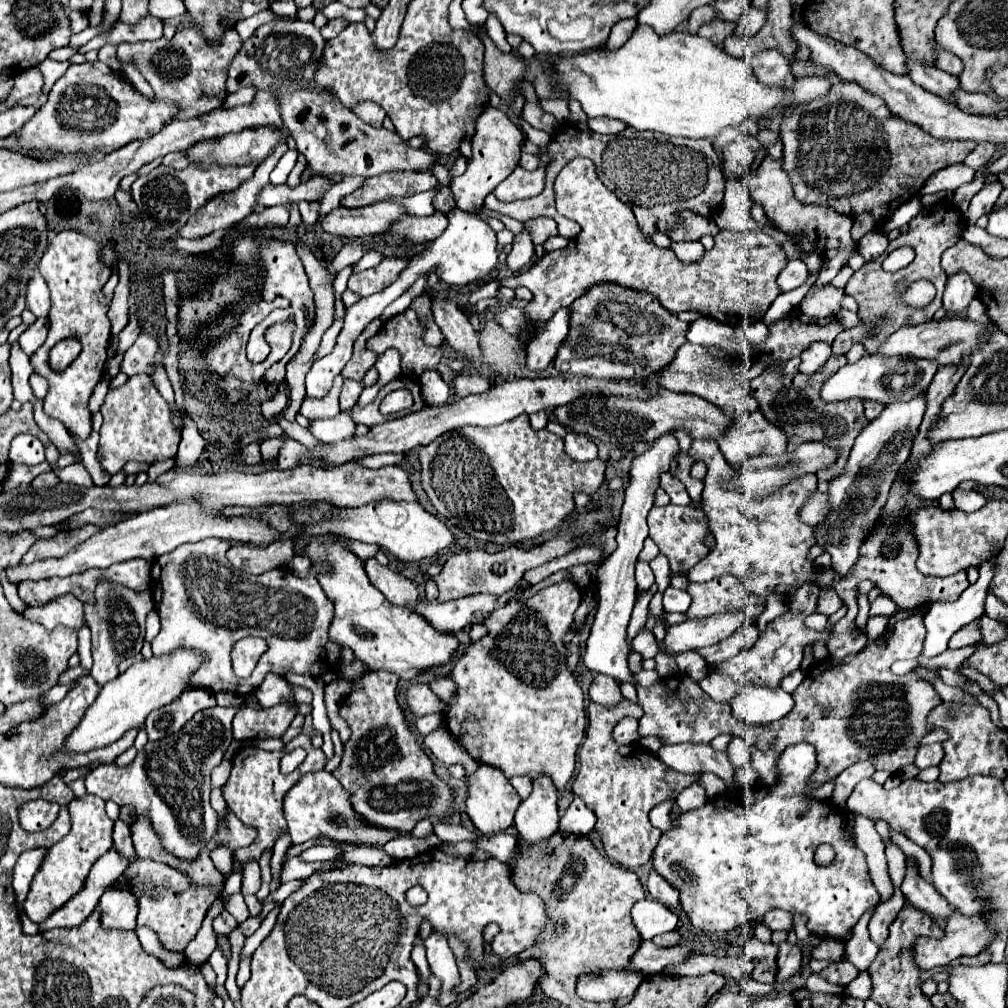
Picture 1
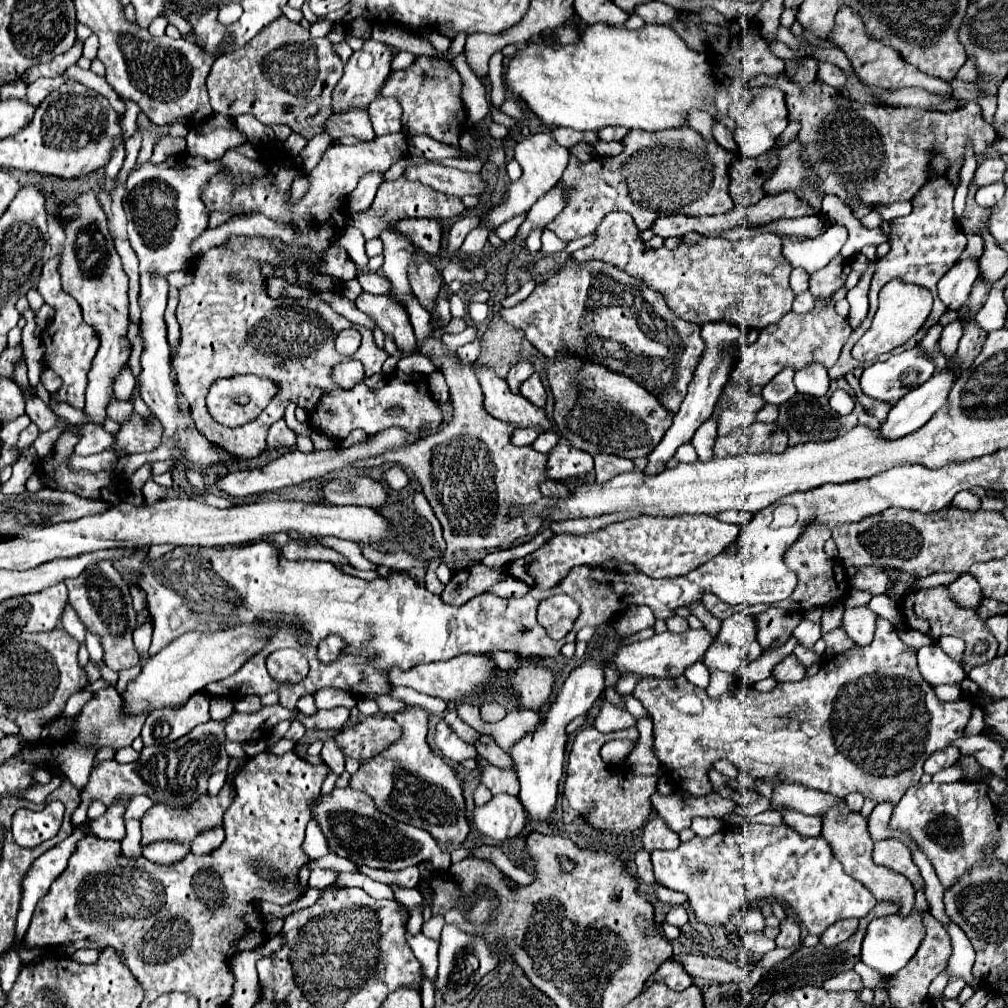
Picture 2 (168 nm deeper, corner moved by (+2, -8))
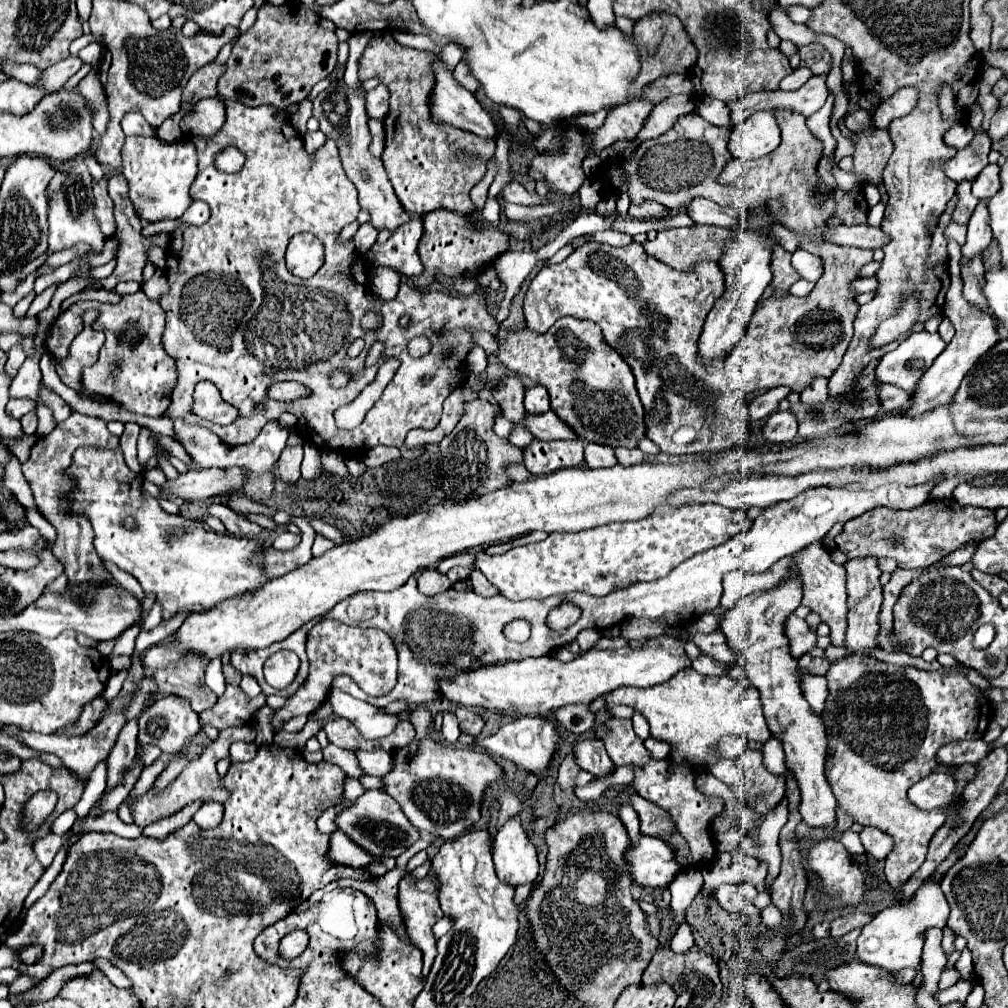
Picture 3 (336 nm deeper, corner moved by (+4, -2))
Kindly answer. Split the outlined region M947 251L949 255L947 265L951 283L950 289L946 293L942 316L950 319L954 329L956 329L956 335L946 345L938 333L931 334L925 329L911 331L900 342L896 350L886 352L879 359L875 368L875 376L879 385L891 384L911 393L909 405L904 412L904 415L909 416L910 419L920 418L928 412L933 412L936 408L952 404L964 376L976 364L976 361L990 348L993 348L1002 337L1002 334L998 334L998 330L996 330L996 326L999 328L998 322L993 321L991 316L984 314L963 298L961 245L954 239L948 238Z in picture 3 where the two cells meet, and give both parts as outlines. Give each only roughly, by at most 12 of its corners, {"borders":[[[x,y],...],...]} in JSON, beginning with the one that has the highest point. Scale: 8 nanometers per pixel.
{"borders":[[[947,239],[942,316],[956,335],[911,393],[917,419],[952,404],[976,361],[1002,337],[963,298],[961,245]],[[911,331],[875,368],[879,385],[912,393],[946,346],[938,333]]]}

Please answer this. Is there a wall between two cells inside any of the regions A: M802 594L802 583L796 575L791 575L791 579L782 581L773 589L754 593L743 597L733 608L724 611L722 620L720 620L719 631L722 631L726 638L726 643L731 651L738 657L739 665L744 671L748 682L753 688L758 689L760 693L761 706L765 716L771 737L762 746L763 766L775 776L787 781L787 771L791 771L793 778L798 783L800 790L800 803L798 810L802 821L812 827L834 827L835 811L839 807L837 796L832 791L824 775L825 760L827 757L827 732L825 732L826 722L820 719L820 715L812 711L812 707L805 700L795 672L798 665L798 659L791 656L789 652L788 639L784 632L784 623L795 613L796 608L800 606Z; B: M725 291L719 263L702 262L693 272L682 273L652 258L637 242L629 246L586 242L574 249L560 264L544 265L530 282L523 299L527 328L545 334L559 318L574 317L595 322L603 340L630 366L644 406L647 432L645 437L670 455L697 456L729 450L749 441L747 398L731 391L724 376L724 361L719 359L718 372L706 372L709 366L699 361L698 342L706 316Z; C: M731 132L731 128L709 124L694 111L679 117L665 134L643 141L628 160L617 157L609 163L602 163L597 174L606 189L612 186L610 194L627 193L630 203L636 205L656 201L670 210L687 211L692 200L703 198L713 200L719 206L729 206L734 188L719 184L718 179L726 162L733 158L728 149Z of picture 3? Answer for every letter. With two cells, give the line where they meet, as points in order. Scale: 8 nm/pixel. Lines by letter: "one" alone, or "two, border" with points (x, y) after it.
A: two, border (771, 737), (774, 736), (782, 746), (784, 763), (787, 770)
B: one
C: one

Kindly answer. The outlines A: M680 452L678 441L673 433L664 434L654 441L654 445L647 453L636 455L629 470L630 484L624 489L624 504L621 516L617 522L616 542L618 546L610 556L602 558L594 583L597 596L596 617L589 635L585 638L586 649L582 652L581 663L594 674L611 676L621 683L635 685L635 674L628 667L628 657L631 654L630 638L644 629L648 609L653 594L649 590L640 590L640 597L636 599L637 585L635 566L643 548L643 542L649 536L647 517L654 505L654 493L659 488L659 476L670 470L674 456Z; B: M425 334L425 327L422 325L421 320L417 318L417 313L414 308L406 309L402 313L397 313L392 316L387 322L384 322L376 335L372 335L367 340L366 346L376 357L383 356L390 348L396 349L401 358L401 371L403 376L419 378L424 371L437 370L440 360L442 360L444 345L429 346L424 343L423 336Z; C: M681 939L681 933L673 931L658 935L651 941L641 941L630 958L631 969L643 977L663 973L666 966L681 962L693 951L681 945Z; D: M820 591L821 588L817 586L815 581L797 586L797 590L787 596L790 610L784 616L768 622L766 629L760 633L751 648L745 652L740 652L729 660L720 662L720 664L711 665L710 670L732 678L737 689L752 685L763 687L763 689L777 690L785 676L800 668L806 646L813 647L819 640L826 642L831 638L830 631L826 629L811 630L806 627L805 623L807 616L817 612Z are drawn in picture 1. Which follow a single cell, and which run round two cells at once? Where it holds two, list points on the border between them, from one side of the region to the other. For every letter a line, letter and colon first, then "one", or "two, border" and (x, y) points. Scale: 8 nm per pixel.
A: two, border (636, 599), (626, 629), (626, 635), (629, 638)
B: one
C: two, border (651, 940), (655, 945), (662, 947), (680, 944)
D: one

